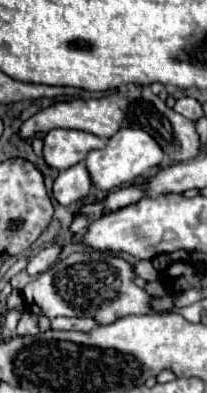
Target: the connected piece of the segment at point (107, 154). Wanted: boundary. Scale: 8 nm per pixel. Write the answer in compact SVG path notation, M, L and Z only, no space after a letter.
M122 128L120 132L116 132L108 140L104 150L88 152L86 168L88 168L90 182L92 182L94 188L98 188L98 190L112 190L116 186L132 182L134 178L150 172L152 168L156 168L162 162L162 158L164 158L164 154L162 154L160 146L156 144L156 140L148 132L134 130L134 128Z

